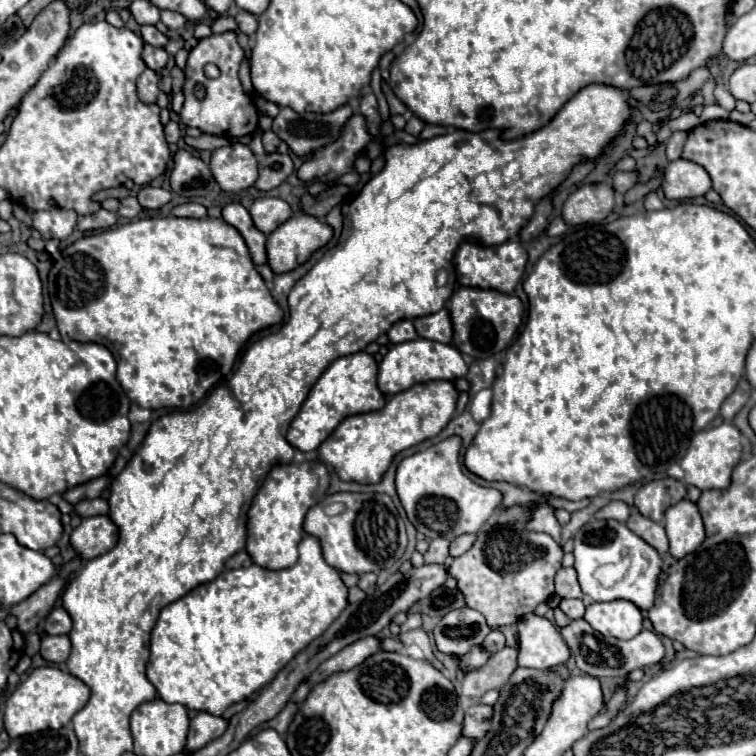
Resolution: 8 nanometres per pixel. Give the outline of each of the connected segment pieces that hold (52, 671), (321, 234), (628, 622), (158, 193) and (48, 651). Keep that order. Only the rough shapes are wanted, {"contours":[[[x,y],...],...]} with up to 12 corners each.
{"contours":[[[36,668],[6,700],[10,738],[66,726],[90,688]],[[292,216],[266,242],[268,266],[286,274],[332,238],[314,216]],[[628,600],[594,602],[584,620],[602,636],[630,640],[642,614]],[[144,186],[138,192],[142,208],[158,210],[172,194],[164,188]],[[42,636],[40,656],[48,662],[66,662],[68,636]]]}

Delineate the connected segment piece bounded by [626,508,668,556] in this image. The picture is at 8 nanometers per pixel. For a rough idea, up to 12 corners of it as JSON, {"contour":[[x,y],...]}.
{"contour":[[632,508],[626,526],[662,556],[668,538],[662,524]]}

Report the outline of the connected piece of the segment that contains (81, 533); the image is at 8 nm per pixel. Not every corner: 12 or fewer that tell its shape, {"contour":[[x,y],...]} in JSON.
{"contour":[[108,516],[84,518],[70,544],[84,562],[112,550],[118,538]]}

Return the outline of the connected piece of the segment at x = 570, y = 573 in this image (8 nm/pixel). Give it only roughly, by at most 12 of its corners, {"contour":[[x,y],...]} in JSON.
{"contour":[[560,568],[556,594],[560,598],[580,598],[574,568]]}

